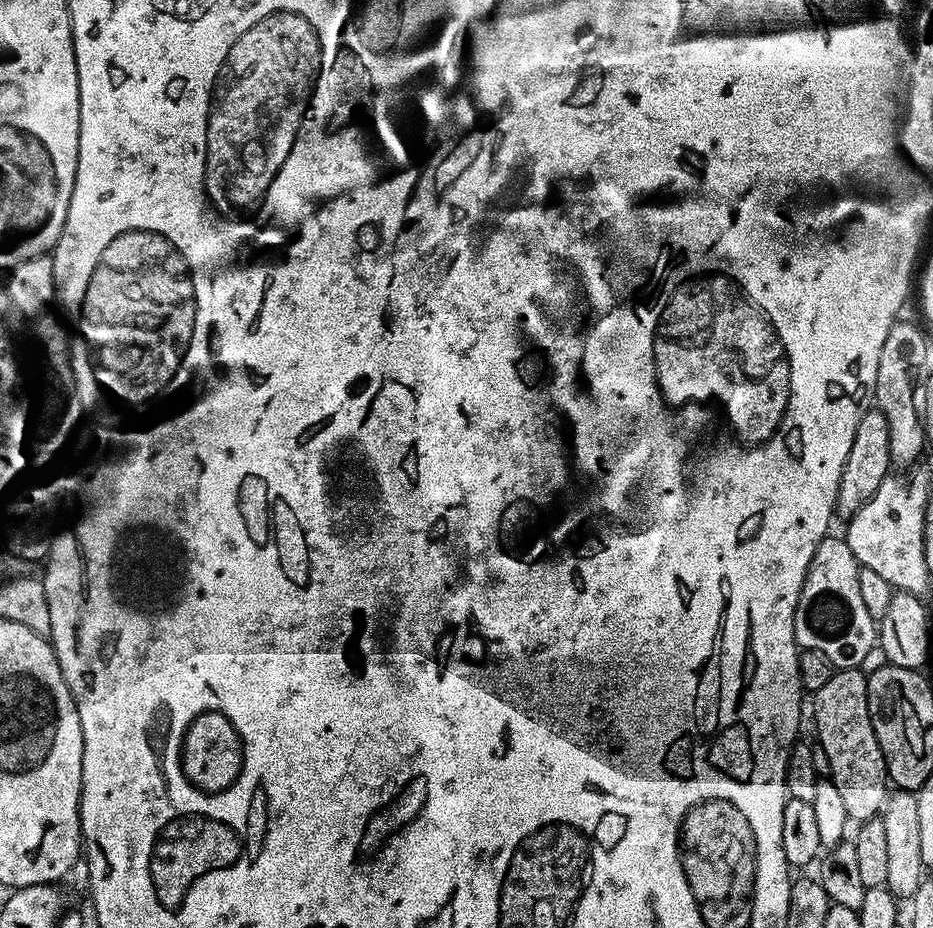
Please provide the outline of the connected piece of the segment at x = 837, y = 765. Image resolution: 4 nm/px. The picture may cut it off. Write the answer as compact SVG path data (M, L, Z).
M842 668L833 671L830 682L826 682L826 686L822 686L822 690L818 690L814 693L814 700L816 700L816 736L820 739L819 751L822 753L824 751L824 756L828 759L828 768L832 773L830 773L830 779L834 786L838 788L838 793L843 799L843 805L846 806L846 814L848 815L849 821L852 822L863 822L866 820L873 819L883 809L884 801L890 792L890 781L888 779L888 767L884 761L884 755L882 750L878 746L878 738L874 734L874 726L870 722L870 710L868 709L868 678L860 670L860 668Z

